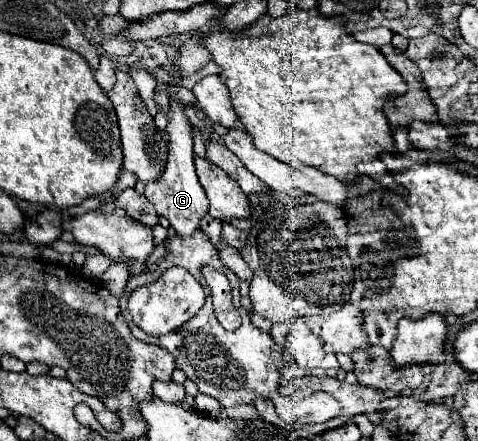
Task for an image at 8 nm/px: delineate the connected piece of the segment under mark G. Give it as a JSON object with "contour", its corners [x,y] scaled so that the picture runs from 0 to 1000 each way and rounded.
{"contour":[[[354,218],[354,277],[349,277],[349,304],[354,304],[354,327],[349,327],[349,367],[341,395],[303,422],[303,444],[316,454],[333,490],[345,490],[358,508],[358,517],[374,535],[395,535],[416,522],[421,494],[437,476],[437,454],[425,435],[425,422],[412,408],[408,376],[404,376],[404,308],[400,308],[400,281],[387,263],[383,231],[370,222]]]}

